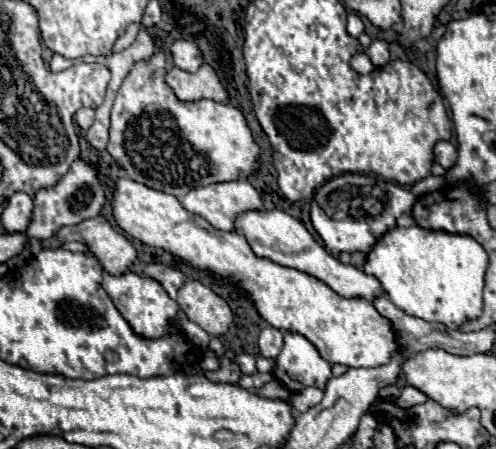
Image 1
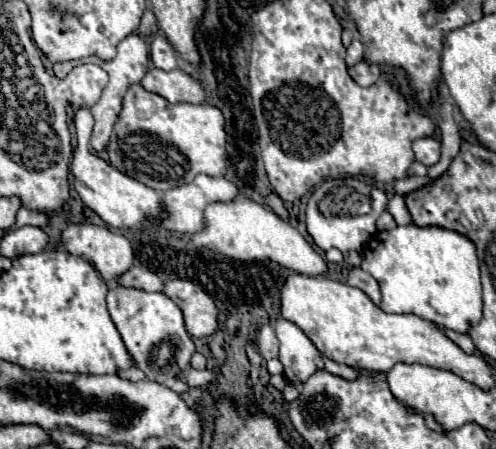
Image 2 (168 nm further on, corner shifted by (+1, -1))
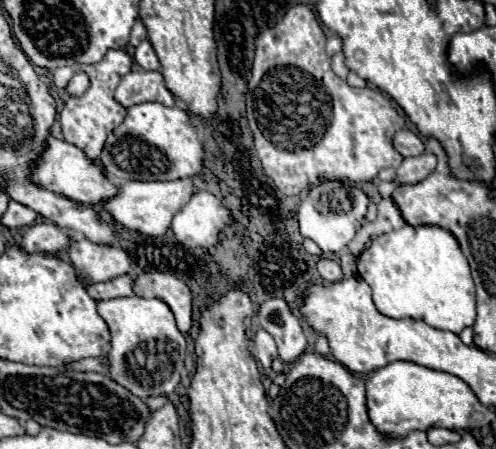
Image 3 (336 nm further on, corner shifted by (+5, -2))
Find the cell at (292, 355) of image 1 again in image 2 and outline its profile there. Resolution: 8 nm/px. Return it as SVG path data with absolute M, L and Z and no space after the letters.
M279 317L275 321L279 339L279 359L285 365L285 377L297 385L307 381L317 369L323 367L323 357L311 339L295 323Z

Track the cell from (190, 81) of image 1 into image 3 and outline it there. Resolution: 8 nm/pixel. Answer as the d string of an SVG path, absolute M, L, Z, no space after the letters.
M131 70L125 74L117 86L115 100L125 108L141 102L161 102L165 106L175 104L175 96L165 86L163 74L145 70Z

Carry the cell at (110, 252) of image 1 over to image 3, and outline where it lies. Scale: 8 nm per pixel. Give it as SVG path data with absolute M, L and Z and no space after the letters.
M87 238L69 242L69 258L91 282L107 282L115 276L129 274L133 261L119 246L95 244Z

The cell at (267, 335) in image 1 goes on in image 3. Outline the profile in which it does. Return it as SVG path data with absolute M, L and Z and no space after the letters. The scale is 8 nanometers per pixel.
M257 330L257 334L255 334L255 356L263 364L263 368L271 368L273 358L277 358L275 340L265 330Z

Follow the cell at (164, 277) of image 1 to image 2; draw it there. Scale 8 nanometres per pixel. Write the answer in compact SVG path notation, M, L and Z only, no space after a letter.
M131 267L117 279L117 283L121 287L133 287L143 291L163 291L163 281L145 267Z

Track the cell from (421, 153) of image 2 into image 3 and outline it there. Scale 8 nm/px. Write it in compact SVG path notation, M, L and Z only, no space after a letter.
M399 130L395 134L395 150L405 156L405 158L415 158L415 156L421 156L425 154L425 144L421 142L421 138L417 134L413 134L411 130Z

